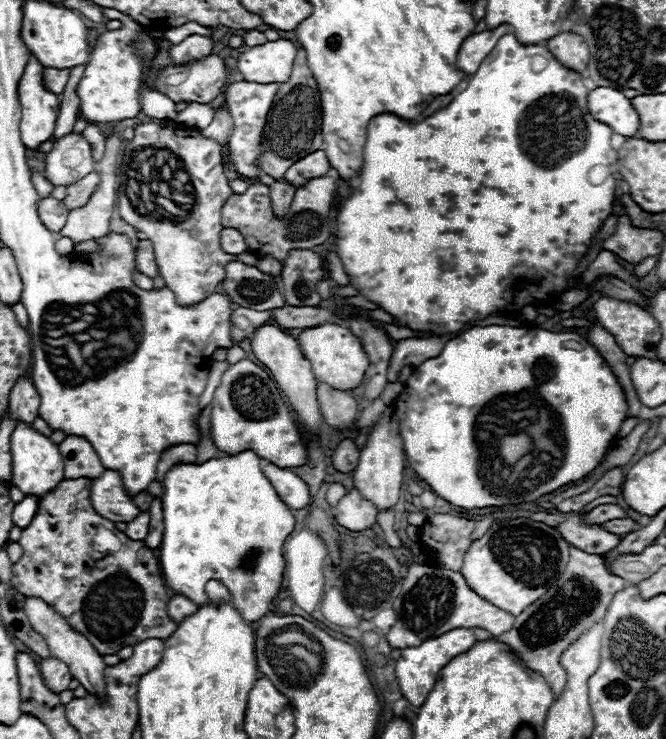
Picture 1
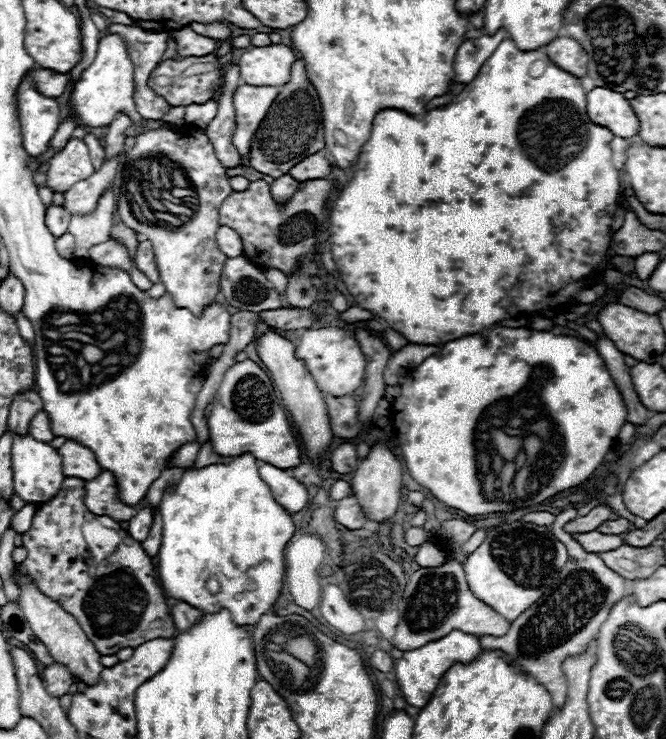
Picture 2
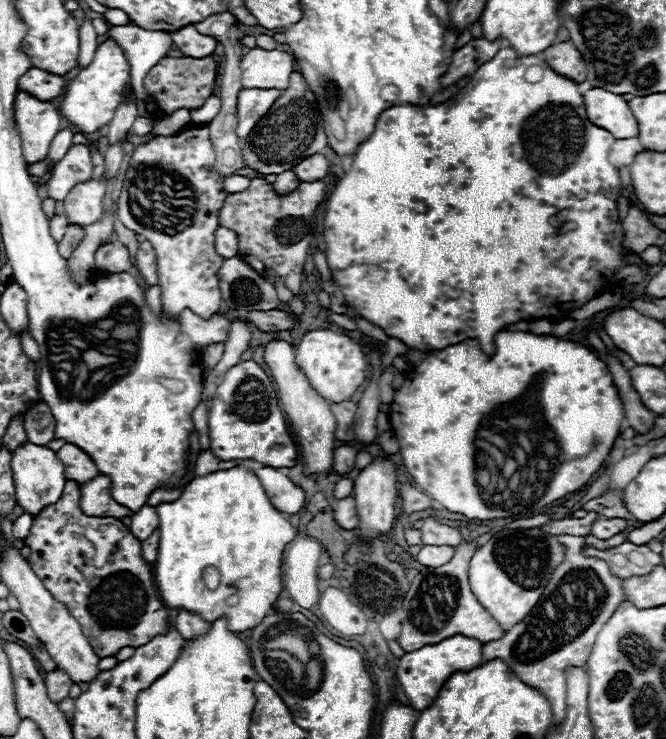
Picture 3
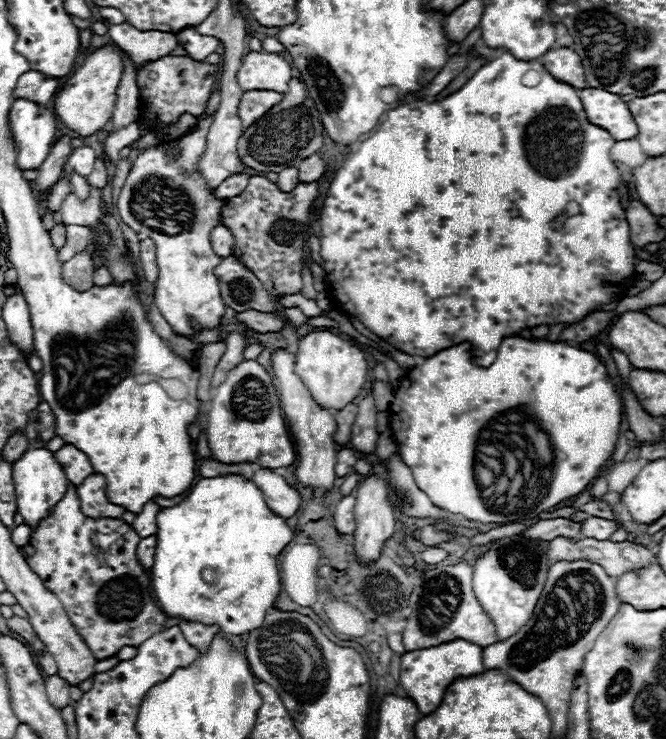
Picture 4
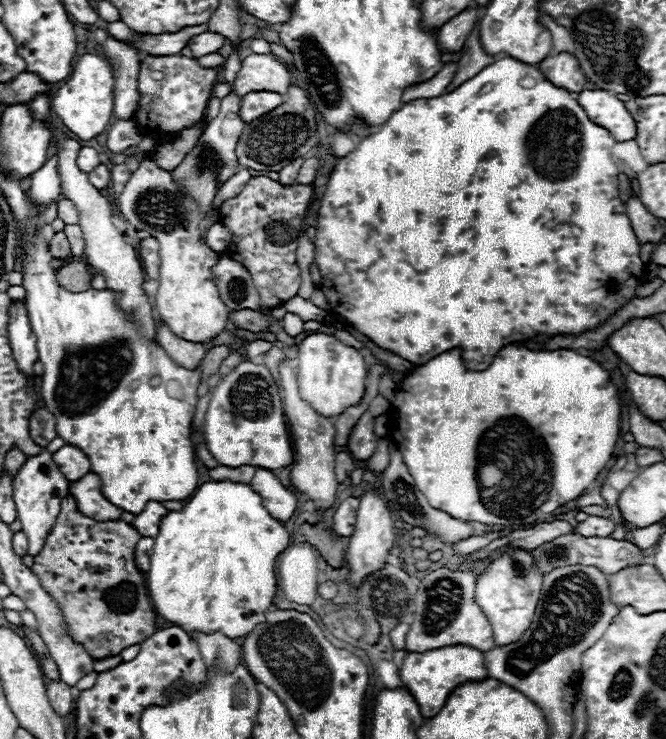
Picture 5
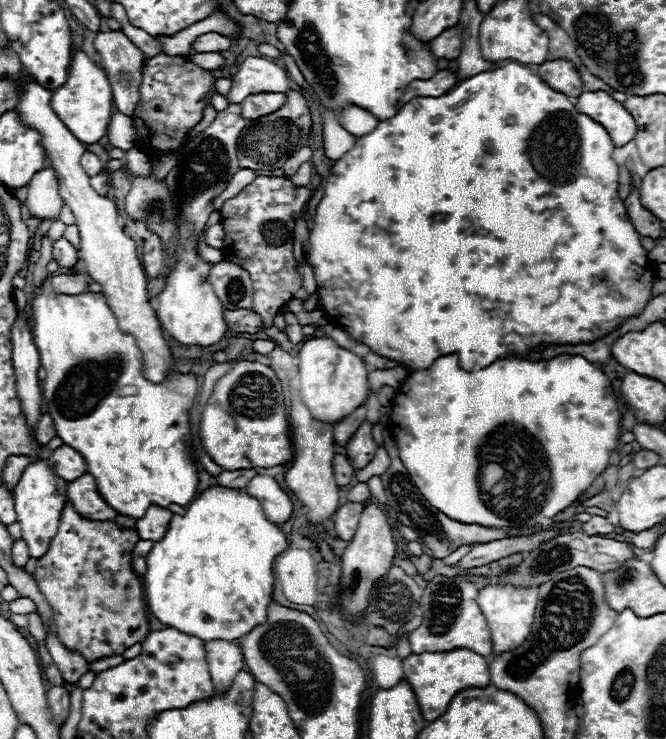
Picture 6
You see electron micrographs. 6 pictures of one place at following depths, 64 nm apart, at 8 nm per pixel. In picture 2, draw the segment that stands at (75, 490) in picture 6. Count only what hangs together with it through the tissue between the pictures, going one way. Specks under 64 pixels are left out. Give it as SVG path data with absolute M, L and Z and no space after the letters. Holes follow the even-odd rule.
M102 472L94 480L86 482L86 506L98 516L110 516L116 522L130 520L138 514L134 506L124 504L118 498L116 478L112 472Z

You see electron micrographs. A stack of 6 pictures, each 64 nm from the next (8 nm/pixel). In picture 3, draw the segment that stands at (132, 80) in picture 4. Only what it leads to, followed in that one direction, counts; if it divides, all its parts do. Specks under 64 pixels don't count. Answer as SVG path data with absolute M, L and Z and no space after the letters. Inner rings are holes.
M124 102L116 108L114 112L114 118L112 122L108 124L108 142L110 144L116 144L116 142L122 142L126 132L132 128L132 122L134 118L138 116L138 110L136 110L136 102Z

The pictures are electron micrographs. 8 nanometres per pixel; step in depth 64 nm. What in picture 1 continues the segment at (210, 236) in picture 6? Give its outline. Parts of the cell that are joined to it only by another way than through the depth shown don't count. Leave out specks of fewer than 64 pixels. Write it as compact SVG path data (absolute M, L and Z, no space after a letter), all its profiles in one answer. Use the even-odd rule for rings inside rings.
M224 228L220 236L220 244L222 244L222 250L228 254L242 254L248 250L244 236L236 228Z

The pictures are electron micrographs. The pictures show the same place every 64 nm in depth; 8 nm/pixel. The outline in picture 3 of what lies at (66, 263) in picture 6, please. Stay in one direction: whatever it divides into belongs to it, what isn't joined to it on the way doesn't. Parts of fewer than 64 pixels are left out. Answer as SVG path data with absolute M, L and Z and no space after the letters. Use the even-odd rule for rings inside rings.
M54 214L52 216L52 220L50 220L50 234L54 236L56 242L60 242L64 238L64 232L66 232L68 226L70 226L70 222L68 222L68 218L64 214L60 214L60 216Z

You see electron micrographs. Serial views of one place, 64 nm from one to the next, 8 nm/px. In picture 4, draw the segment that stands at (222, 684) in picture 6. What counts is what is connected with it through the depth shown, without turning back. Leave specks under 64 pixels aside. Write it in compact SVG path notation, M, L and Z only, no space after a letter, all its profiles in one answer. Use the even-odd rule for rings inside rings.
M180 620L180 630L184 634L184 638L198 650L206 650L210 640L214 638L214 634L218 632L218 626L204 626L200 622L186 622Z

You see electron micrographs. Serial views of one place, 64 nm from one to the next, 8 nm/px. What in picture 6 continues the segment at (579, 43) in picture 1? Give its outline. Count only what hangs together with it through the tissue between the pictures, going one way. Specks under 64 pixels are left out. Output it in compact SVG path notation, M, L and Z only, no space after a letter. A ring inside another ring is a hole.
M546 60L538 66L538 76L542 76L550 88L566 92L566 96L580 96L584 92L582 78L570 60Z

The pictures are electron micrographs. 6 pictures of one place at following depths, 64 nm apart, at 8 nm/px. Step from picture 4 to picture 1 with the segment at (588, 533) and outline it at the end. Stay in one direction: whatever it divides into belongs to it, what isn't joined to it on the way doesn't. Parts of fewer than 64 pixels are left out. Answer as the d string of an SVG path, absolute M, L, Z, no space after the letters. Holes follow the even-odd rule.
M618 518L618 520L608 520L602 524L608 532L614 532L618 536L624 536L626 532L634 532L636 530L636 522L630 518Z

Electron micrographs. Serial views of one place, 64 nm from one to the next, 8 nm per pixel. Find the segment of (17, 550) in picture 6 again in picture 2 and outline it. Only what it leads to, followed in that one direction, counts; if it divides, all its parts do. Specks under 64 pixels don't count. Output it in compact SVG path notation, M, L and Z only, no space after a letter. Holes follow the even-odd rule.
M30 502L24 504L24 506L14 514L14 518L12 518L12 528L14 528L16 532L26 532L26 530L32 526L34 514L36 514L36 506L30 504Z

